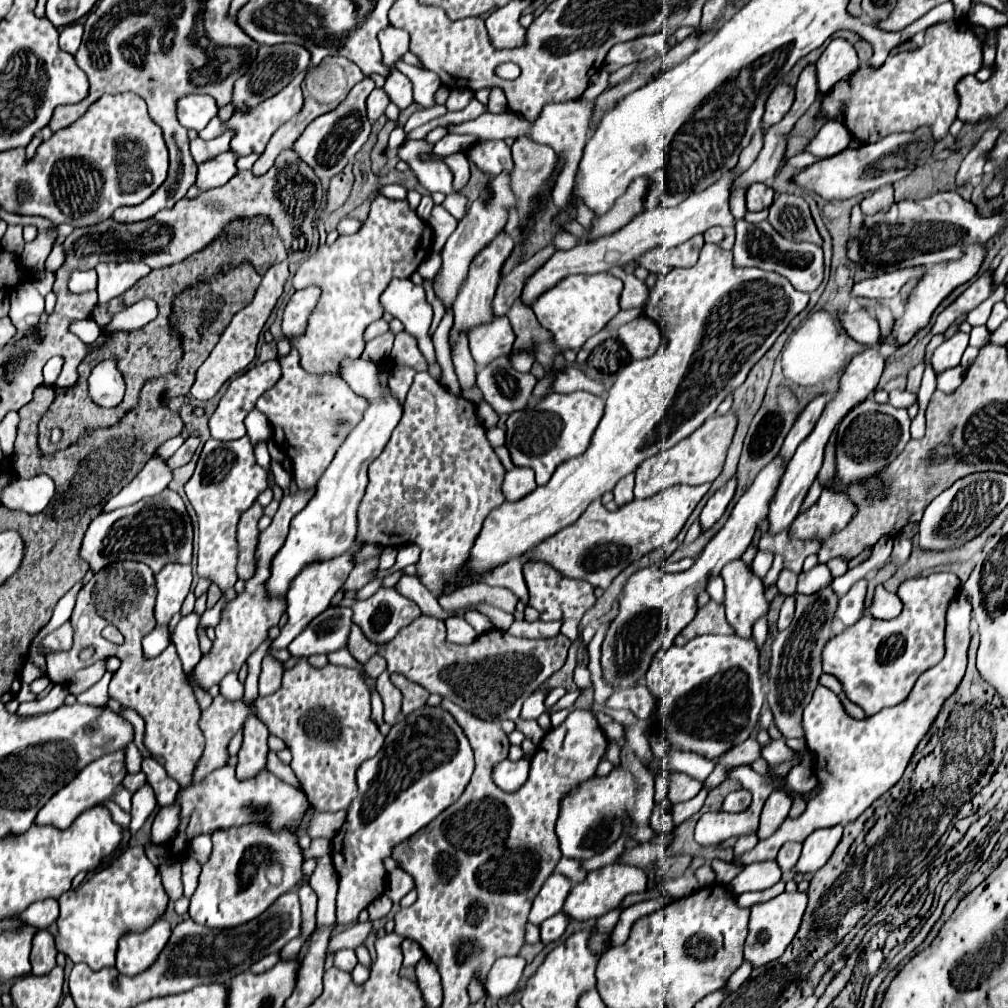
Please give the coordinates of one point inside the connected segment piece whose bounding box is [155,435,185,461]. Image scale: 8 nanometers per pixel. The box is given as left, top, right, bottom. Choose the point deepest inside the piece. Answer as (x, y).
(169, 447)

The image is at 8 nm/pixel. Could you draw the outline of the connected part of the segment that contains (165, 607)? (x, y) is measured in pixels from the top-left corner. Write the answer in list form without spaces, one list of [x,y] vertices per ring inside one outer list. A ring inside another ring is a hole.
[[[167,563],[157,575],[157,607],[155,607],[155,619],[157,625],[169,623],[169,619],[179,613],[183,599],[189,593],[191,587],[191,565],[181,563]]]

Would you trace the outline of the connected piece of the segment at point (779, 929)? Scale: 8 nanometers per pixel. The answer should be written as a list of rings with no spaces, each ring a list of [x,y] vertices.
[[[781,893],[775,899],[767,903],[757,903],[751,907],[751,919],[749,919],[749,935],[743,949],[743,959],[751,963],[753,969],[763,967],[765,963],[771,963],[783,955],[783,951],[793,941],[795,933],[799,931],[801,917],[807,907],[807,893]]]

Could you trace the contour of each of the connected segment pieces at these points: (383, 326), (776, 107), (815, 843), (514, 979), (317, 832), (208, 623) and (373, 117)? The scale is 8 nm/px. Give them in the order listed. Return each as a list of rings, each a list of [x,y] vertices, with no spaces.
[[[379,319],[379,321],[375,321],[375,323],[371,323],[371,325],[367,327],[367,331],[365,331],[365,341],[373,339],[373,337],[377,337],[377,335],[383,335],[383,333],[387,333],[387,331],[389,331],[389,323],[387,323],[385,319]]]
[[[777,83],[777,87],[771,91],[767,103],[765,103],[765,115],[761,119],[761,127],[769,129],[771,125],[779,123],[785,113],[791,109],[795,99],[795,89],[787,83]]]
[[[841,825],[831,829],[819,829],[813,835],[809,835],[803,843],[801,857],[797,861],[797,867],[793,867],[791,871],[791,877],[799,873],[815,873],[817,869],[821,869],[829,861],[835,847],[839,845],[841,835],[843,835]]]
[[[519,955],[497,959],[497,963],[493,963],[493,967],[489,969],[487,979],[485,979],[485,989],[487,989],[489,997],[493,1001],[497,1001],[501,997],[511,995],[521,979],[523,967],[525,967],[525,959]]]
[[[345,811],[339,813],[313,813],[309,827],[307,827],[307,835],[311,839],[317,837],[335,837],[335,833],[341,829],[341,825],[345,823]]]
[[[223,595],[221,596],[221,599],[217,602],[215,607],[209,609],[208,611],[206,610],[204,614],[201,616],[199,625],[198,625],[198,630],[201,628],[204,628],[207,630],[209,627],[216,627],[220,621],[220,614],[221,610],[224,606],[225,598]]]
[[[373,89],[371,95],[367,97],[367,119],[371,123],[377,121],[385,113],[387,105],[389,105],[389,97],[385,95],[385,91],[383,89]]]

